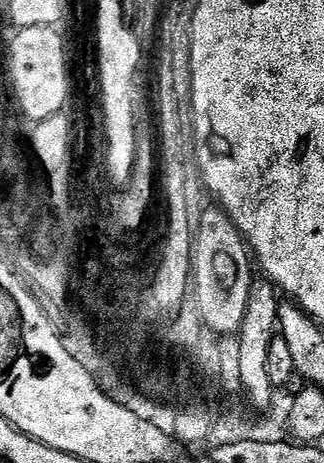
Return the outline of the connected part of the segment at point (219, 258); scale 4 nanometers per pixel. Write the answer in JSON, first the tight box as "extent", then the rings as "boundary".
{"extent":[191,206,253,337],"boundary":[[[208,206],[202,218],[201,229],[193,236],[191,249],[193,303],[199,309],[203,325],[220,337],[234,336],[243,324],[253,282],[251,263],[253,267],[248,244],[243,234],[236,229],[235,222],[218,206]]]}

